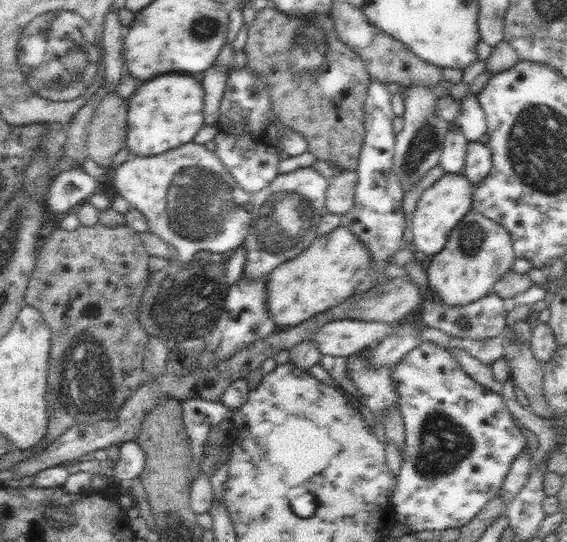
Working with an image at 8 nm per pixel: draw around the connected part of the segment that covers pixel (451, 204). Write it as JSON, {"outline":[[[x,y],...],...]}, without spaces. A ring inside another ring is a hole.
{"outline":[[[445,173],[432,186],[426,188],[416,204],[412,223],[412,244],[427,255],[439,254],[455,226],[472,210],[472,196],[476,189],[461,173]]]}

